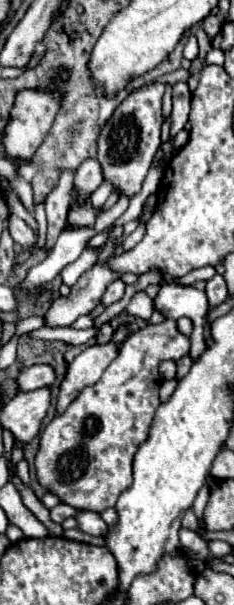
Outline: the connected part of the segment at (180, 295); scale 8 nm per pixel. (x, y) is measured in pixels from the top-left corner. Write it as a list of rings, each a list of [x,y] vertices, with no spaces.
[[[160,286],[160,292],[154,298],[154,308],[162,312],[164,318],[178,320],[182,316],[188,316],[194,320],[194,334],[190,336],[192,348],[190,358],[196,362],[200,354],[206,350],[204,344],[204,316],[208,312],[208,300],[204,290],[196,290],[190,286]]]

